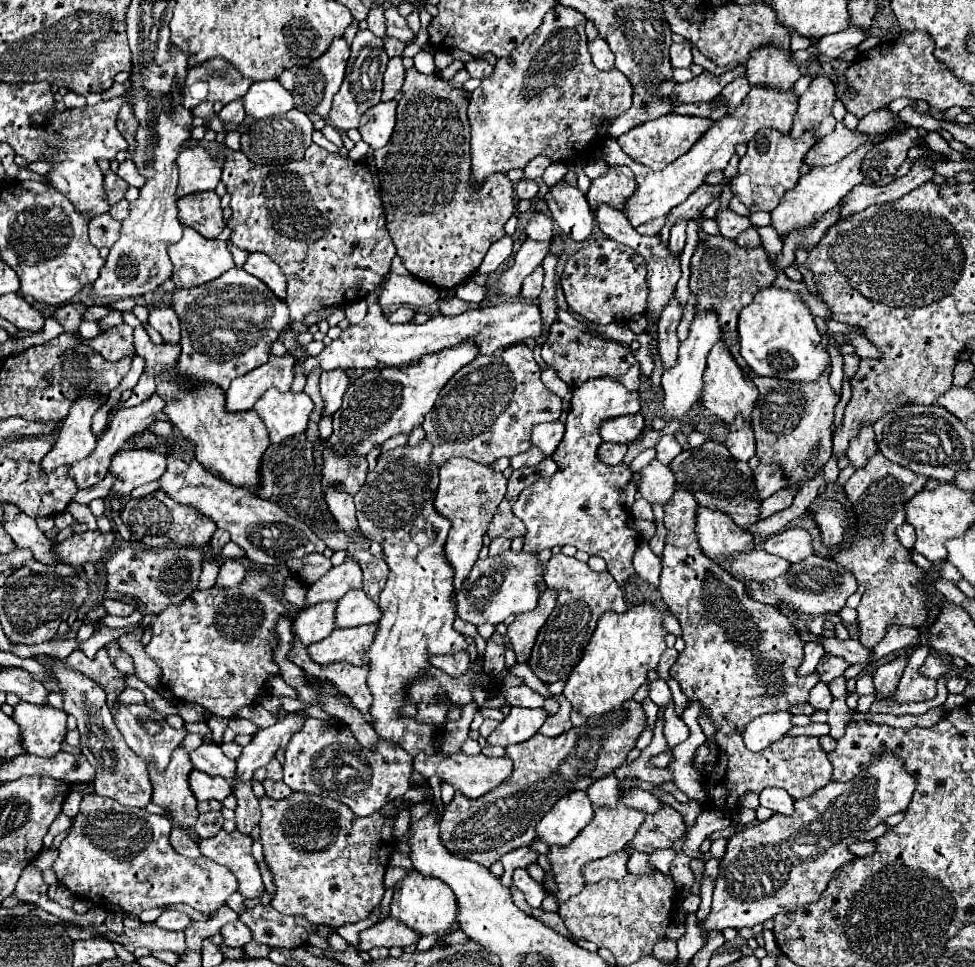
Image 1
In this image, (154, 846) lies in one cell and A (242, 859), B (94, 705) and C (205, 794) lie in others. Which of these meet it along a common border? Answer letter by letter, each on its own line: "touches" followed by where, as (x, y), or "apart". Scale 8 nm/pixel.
A: touches (224, 866)
B: touches (119, 802)
C: apart

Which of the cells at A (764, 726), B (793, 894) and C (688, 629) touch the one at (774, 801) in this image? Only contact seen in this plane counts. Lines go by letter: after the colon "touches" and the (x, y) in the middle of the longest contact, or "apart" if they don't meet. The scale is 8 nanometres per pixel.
A: apart
B: touches (788, 814)
C: touches (781, 788)

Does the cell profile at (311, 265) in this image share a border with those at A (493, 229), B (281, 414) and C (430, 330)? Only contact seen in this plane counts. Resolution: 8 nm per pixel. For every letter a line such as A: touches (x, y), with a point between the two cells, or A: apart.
A: touches (385, 223)
B: apart
C: touches (373, 291)

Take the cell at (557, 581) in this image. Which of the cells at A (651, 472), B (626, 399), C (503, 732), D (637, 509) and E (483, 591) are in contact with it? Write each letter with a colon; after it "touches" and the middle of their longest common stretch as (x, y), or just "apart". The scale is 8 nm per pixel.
A: apart
B: touches (614, 578)
C: apart
D: apart
E: touches (543, 574)

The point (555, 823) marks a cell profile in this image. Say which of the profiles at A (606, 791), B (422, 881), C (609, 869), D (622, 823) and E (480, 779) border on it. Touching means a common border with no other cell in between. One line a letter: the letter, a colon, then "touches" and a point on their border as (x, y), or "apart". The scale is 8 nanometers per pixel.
A: touches (589, 798)
B: apart
C: apart
D: touches (579, 833)
E: apart

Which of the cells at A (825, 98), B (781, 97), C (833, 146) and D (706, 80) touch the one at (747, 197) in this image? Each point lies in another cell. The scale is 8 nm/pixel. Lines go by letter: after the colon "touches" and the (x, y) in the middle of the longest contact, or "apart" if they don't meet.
A: touches (802, 134)
B: touches (768, 126)
C: touches (807, 152)
D: apart

